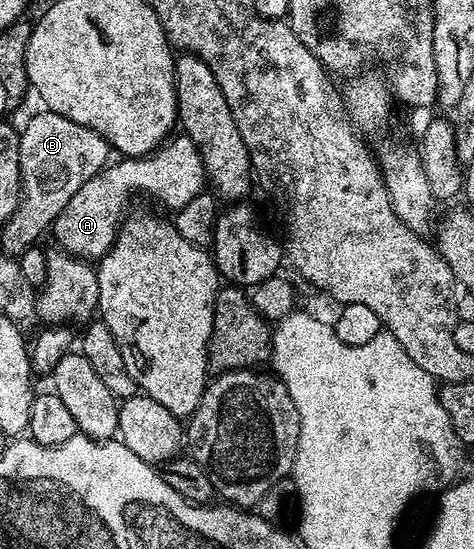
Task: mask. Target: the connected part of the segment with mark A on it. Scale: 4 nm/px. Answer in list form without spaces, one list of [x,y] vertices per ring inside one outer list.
[[[183,133],[169,138],[151,155],[124,157],[119,161],[121,163],[109,162],[103,171],[87,181],[52,223],[50,235],[56,238],[59,250],[67,255],[89,261],[98,261],[106,255],[122,230],[126,219],[124,210],[132,195],[153,195],[162,206],[176,213],[190,205],[190,201],[194,201],[194,197],[198,197],[206,187],[200,149]]]

